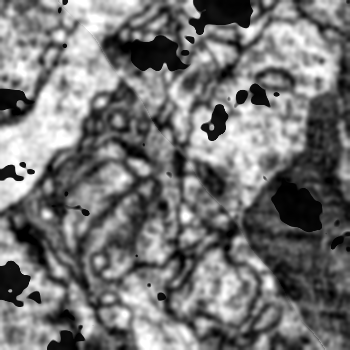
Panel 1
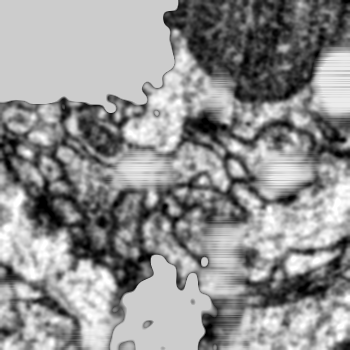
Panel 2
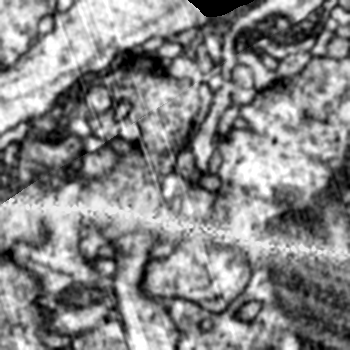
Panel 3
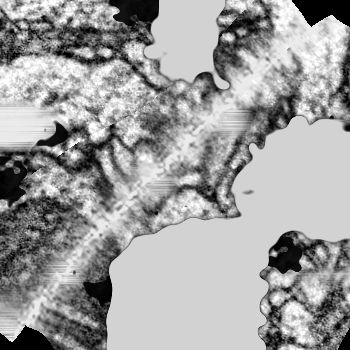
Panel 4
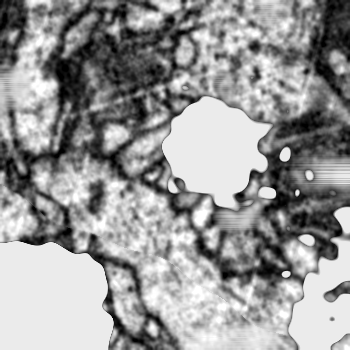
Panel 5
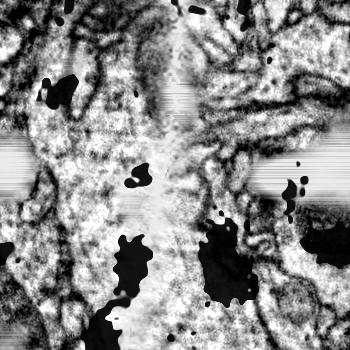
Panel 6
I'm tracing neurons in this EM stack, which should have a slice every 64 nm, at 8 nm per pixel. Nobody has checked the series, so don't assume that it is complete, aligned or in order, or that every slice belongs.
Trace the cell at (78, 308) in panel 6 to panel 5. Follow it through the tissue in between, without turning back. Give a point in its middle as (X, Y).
(125, 302)

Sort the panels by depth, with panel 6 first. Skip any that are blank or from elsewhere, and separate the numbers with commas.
6, 5, 4, 2, 1, 3

